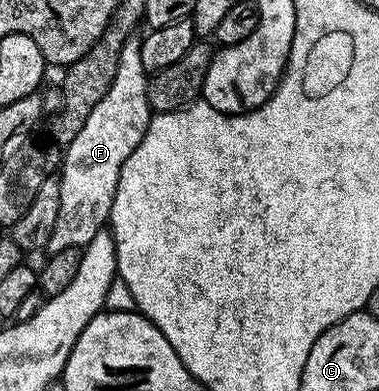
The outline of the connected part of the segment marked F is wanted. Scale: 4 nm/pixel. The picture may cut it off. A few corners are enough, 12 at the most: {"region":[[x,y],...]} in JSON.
{"region":[[129,39],[64,148],[49,255],[108,224],[149,128],[150,72]]}

